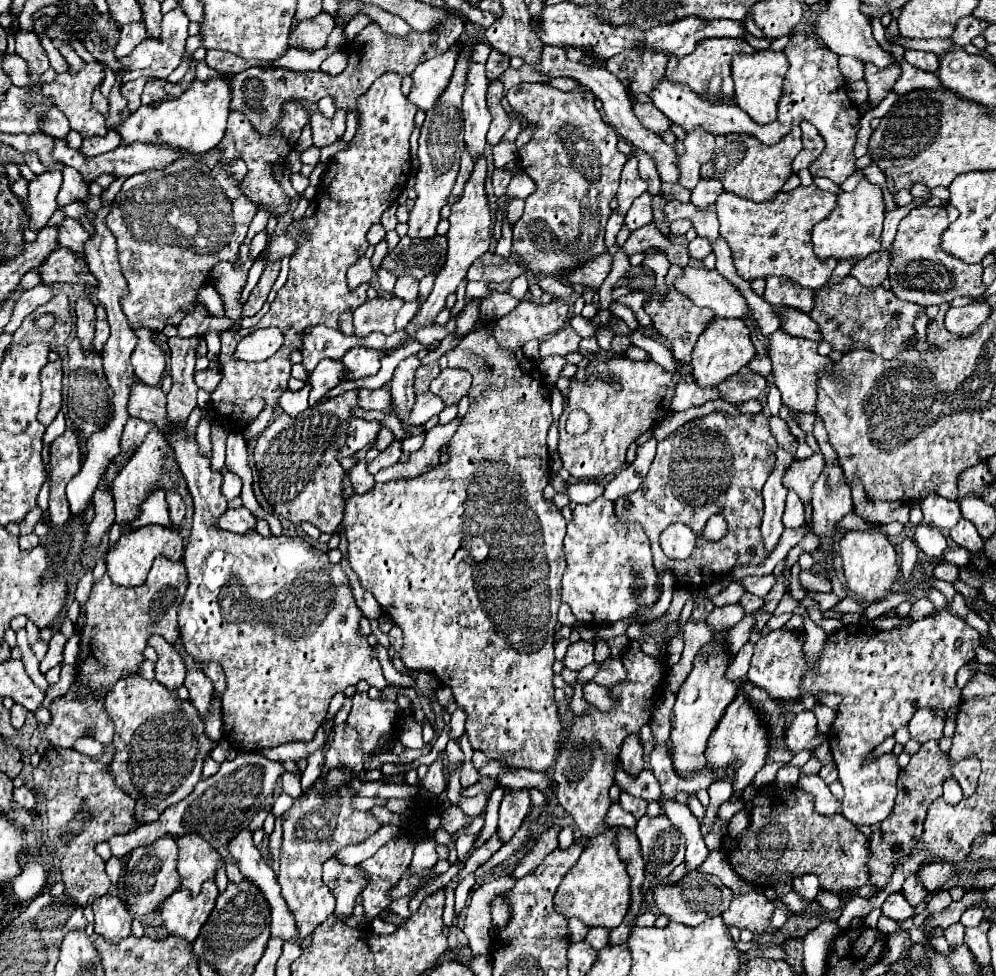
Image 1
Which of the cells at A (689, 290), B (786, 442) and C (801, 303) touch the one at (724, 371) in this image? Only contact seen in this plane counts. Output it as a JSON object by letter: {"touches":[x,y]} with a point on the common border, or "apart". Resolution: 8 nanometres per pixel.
{"A":{"touches":[729,318]},"B":"apart","C":"apart"}

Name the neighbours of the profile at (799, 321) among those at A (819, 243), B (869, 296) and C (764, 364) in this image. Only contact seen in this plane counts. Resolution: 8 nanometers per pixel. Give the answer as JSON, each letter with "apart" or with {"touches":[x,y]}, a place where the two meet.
{"A":"apart","B":{"touches":[816,324]},"C":"apart"}

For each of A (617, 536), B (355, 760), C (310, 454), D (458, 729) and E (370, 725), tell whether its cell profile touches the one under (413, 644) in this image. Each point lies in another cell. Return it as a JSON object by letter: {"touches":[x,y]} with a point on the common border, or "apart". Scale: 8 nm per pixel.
{"A":{"touches":[564,560]},"B":"apart","C":{"touches":[343,511]},"D":{"touches":[465,718]},"E":"apart"}

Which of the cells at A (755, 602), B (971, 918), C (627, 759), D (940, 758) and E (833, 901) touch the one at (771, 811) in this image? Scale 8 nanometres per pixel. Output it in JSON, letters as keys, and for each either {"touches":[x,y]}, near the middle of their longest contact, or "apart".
{"A":"apart","B":"apart","C":"apart","D":{"touches":[867,861]},"E":{"touches":[832,893]}}

